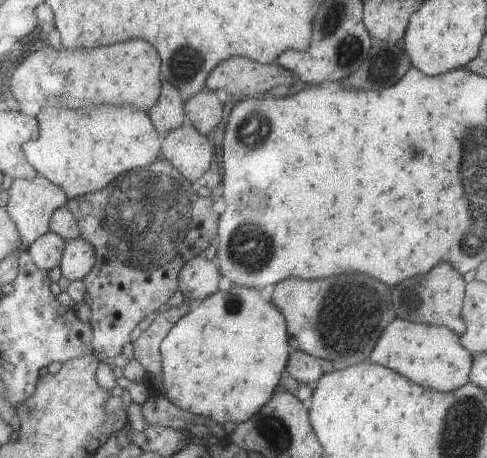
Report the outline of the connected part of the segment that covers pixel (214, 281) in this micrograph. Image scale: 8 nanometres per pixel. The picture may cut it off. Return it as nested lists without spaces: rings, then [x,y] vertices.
[[[200,254],[189,260],[179,272],[180,292],[190,301],[204,300],[219,291],[218,280],[221,272],[215,261]]]

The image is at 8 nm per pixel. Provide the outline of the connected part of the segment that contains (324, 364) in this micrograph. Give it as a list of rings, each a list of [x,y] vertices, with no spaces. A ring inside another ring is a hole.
[[[293,349],[287,362],[286,370],[297,381],[315,385],[324,374],[336,370],[330,361],[310,356],[308,353]]]

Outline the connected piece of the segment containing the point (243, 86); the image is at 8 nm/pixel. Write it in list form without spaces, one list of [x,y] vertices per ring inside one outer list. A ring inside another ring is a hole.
[[[230,58],[218,64],[208,75],[206,88],[225,90],[229,97],[252,97],[254,94],[270,94],[276,86],[291,87],[296,76],[276,62],[262,64],[249,58]]]

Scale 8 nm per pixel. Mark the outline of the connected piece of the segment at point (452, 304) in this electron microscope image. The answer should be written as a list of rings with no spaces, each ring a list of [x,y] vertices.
[[[438,264],[426,274],[399,282],[394,286],[394,300],[392,300],[397,318],[428,325],[442,325],[450,327],[450,330],[457,335],[464,334],[467,326],[463,321],[461,310],[466,285],[463,274],[458,274],[450,264]]]

